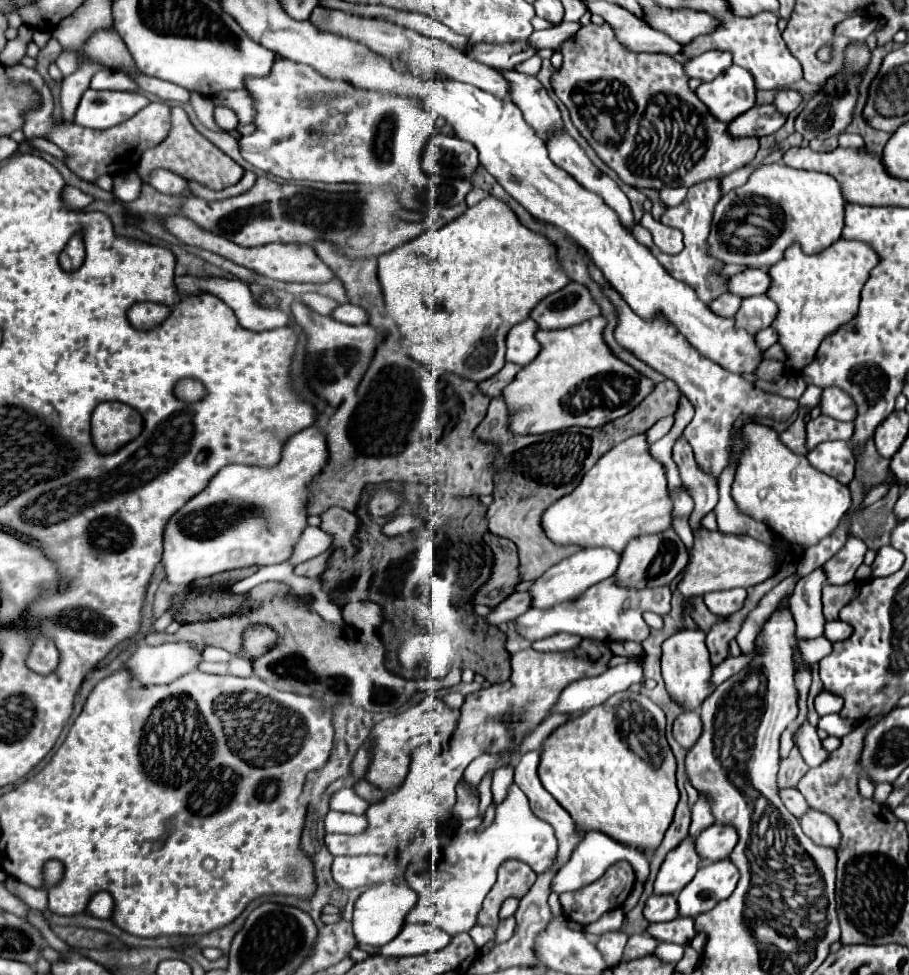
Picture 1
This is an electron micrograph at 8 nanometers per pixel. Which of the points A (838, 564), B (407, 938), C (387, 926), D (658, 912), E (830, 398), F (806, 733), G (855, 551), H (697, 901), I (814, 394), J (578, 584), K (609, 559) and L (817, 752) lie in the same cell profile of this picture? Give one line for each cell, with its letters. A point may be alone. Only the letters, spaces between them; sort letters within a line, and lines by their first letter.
A G
B
C
D
E
F L
H
I
J K

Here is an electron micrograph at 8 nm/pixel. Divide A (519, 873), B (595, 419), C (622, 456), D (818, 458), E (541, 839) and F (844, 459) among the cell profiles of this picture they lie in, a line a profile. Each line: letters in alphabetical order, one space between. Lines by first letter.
A
B
C
D F
E

